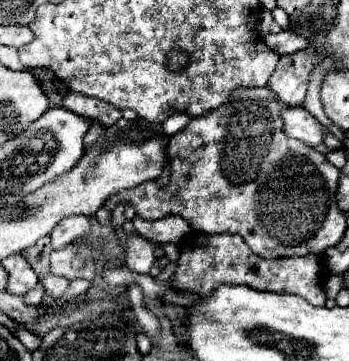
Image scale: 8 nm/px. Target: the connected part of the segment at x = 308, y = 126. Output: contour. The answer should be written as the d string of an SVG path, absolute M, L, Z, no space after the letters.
M304 107L298 109L284 109L282 119L286 123L286 133L308 145L322 145L324 143L324 129L316 117L312 117Z

